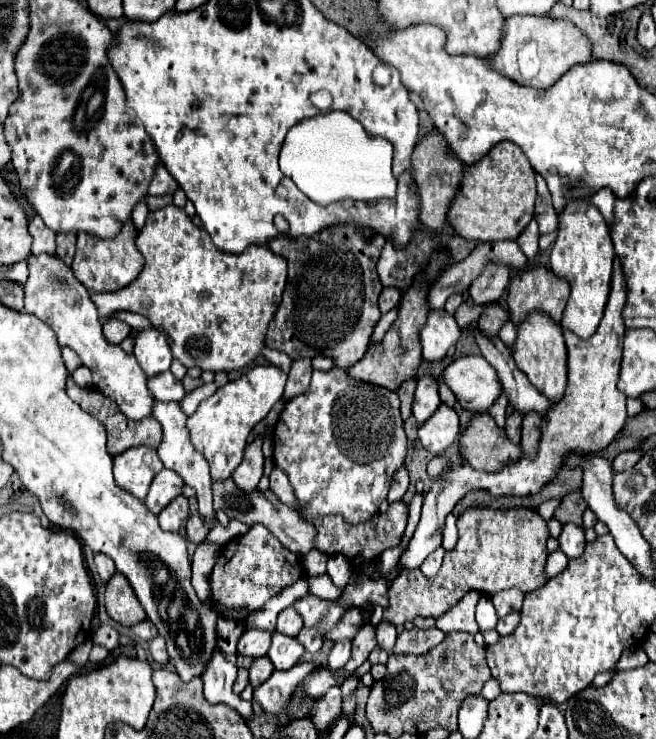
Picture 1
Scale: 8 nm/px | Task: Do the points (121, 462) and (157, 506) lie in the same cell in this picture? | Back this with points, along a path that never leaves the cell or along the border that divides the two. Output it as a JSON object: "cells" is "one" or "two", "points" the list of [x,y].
{"cells":"two","points":[[144,501],[151,482],[153,482],[155,476],[158,476],[158,473],[164,467]]}

